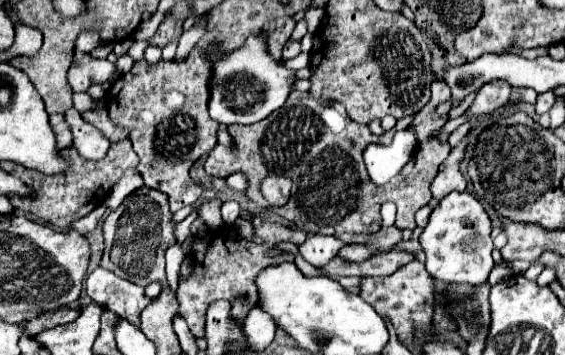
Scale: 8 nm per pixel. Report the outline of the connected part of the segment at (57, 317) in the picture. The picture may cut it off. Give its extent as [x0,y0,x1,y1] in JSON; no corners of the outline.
[19,308,79,332]

